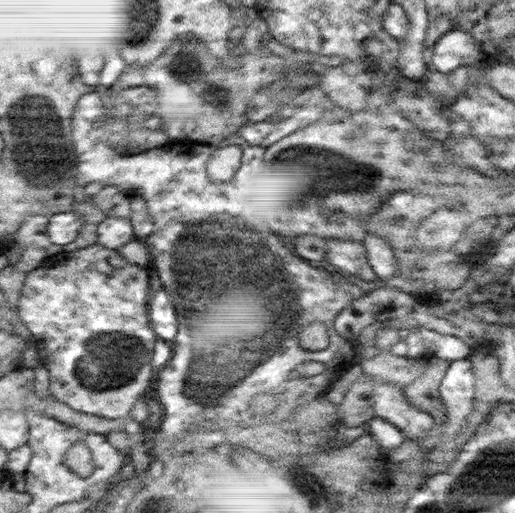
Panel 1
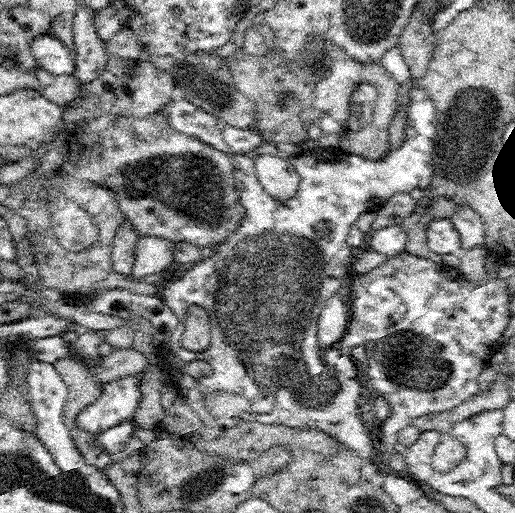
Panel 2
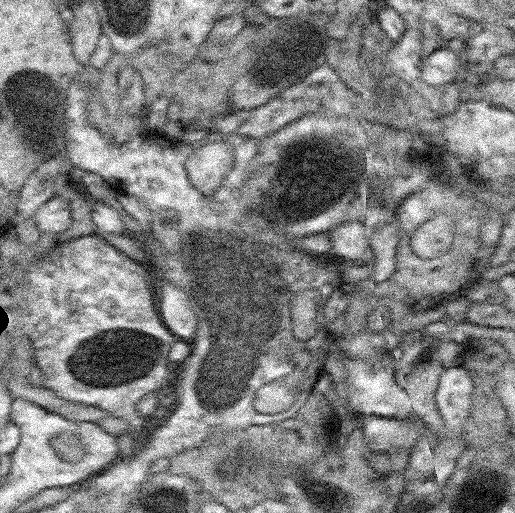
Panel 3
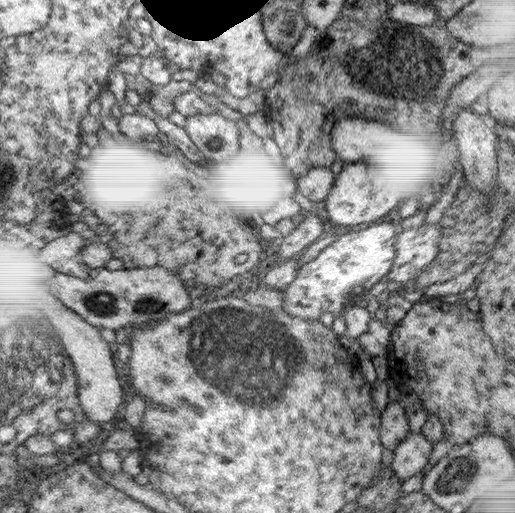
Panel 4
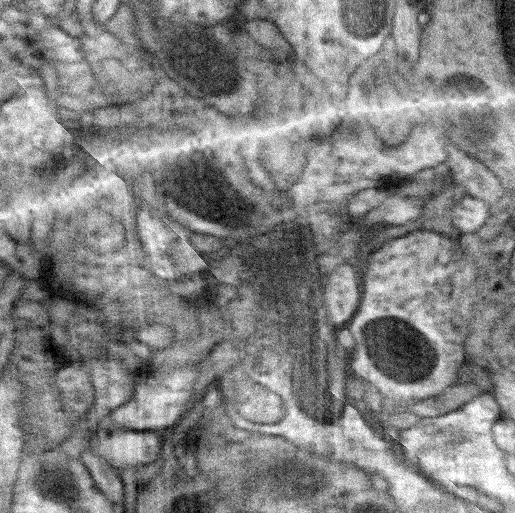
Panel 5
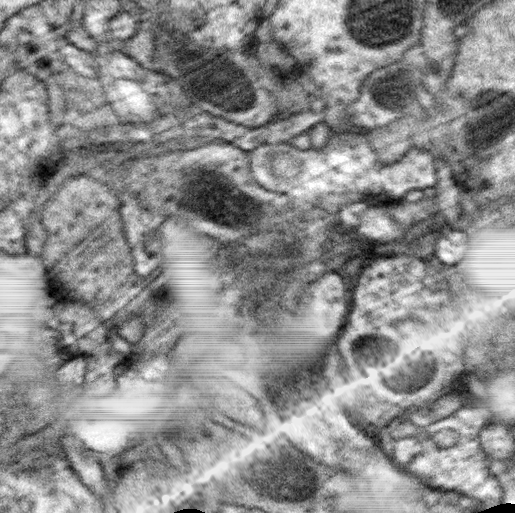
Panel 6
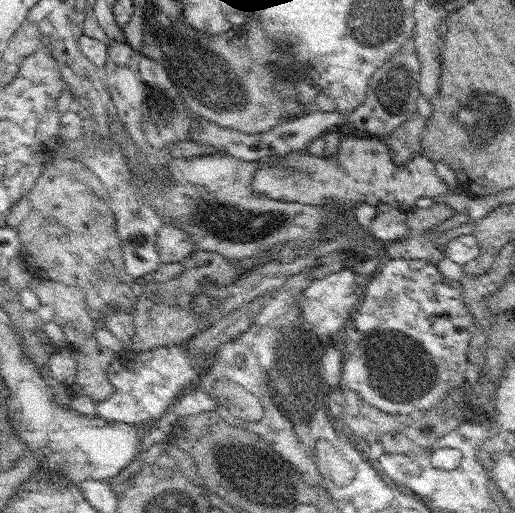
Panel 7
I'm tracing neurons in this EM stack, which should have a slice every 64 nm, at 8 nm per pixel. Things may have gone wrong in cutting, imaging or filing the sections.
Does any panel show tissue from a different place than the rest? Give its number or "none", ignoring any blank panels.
4

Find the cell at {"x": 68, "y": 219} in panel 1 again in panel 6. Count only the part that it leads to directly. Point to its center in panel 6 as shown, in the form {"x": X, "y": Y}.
{"x": 452, "y": 245}

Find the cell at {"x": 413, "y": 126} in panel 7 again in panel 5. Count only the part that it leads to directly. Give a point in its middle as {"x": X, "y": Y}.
{"x": 393, "y": 125}

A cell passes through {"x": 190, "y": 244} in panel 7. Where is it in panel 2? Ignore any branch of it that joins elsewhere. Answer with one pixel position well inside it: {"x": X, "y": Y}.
{"x": 153, "y": 254}

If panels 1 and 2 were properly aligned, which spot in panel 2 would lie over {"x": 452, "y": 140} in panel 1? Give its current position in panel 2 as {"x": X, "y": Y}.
{"x": 59, "y": 135}

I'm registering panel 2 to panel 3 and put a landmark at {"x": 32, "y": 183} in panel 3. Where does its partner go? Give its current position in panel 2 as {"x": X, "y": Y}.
{"x": 470, "y": 208}

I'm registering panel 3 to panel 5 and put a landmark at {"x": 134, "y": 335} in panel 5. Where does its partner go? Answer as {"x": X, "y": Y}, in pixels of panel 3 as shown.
{"x": 401, "y": 338}

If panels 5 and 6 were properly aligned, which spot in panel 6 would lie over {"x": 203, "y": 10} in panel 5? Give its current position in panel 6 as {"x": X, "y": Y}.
{"x": 225, "y": 41}

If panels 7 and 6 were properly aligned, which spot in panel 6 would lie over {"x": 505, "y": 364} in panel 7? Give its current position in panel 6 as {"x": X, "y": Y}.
{"x": 501, "y": 359}

